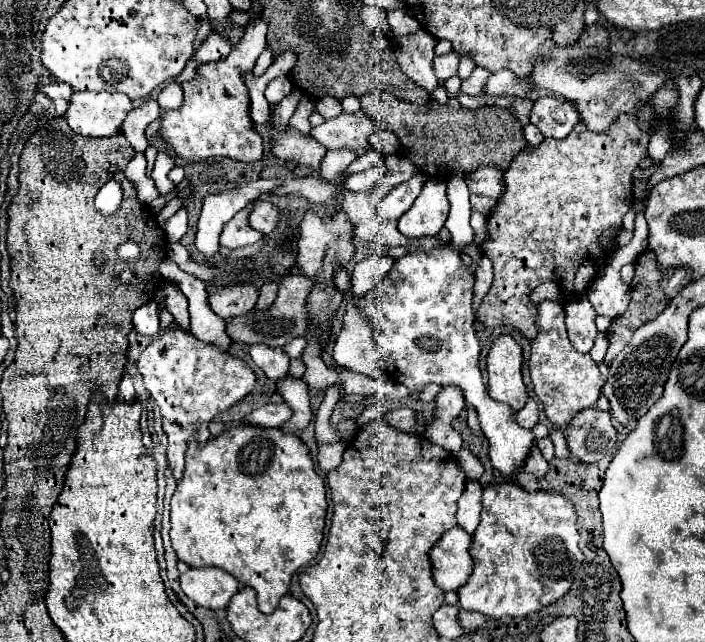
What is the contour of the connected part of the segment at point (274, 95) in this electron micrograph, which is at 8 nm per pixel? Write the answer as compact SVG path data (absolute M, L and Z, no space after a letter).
M278 77L278 79L272 79L266 87L266 99L270 105L276 105L280 103L288 93L292 91L292 83L288 77Z

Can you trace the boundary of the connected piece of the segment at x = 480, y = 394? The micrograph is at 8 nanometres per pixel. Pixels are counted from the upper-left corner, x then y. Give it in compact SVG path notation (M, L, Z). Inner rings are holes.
M452 177L446 181L448 185L448 199L450 199L450 215L446 221L448 231L452 233L452 239L446 247L434 247L430 251L412 251L400 257L390 273L368 293L358 297L356 309L358 313L370 323L372 335L376 341L376 347L386 361L386 372L389 377L406 385L412 393L412 399L416 399L426 385L436 383L436 385L456 385L464 391L464 399L470 407L478 411L480 417L480 427L484 435L490 441L490 461L492 465L504 473L504 475L516 475L520 471L522 461L526 459L530 445L534 441L532 431L522 429L516 423L516 417L512 409L504 403L496 403L488 397L484 381L482 381L482 371L480 371L480 343L476 337L474 329L474 311L472 311L472 297L474 297L474 275L470 273L470 267L464 265L460 259L460 249L464 245L470 245L474 239L474 231L470 227L470 191L468 185L464 183L462 177Z

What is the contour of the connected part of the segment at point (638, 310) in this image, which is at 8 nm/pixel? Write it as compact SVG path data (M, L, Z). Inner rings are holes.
M644 251L644 253L636 259L634 265L636 265L636 273L634 273L634 279L632 279L632 301L630 301L626 313L620 315L620 317L616 317L616 319L612 321L608 333L606 333L606 335L608 335L608 341L610 341L610 347L608 347L608 353L606 353L606 359L604 359L606 365L610 365L610 361L628 345L628 341L632 339L634 331L636 331L640 325L644 325L646 321L656 319L658 313L664 311L666 305L670 303L670 297L664 293L664 287L666 287L670 275L668 275L664 269L658 269L654 253L652 253L652 251Z

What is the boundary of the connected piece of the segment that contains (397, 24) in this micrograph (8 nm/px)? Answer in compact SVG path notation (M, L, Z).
M404 7L388 11L388 25L392 35L410 35L420 27L418 19L412 13L408 13L408 9Z

